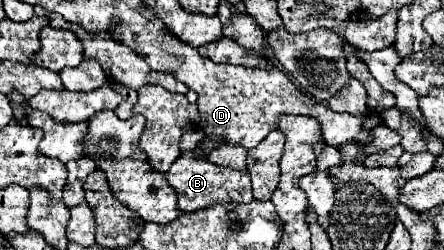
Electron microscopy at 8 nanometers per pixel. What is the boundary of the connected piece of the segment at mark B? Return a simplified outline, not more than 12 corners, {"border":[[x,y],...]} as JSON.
{"border":[[182,152],[166,172],[178,208],[250,202],[250,172]]}

